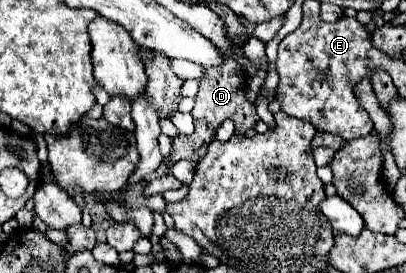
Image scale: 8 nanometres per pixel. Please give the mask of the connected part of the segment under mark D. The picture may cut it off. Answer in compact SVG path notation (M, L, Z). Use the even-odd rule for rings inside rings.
M224 55L224 65L206 69L206 77L200 81L200 91L196 95L196 105L192 109L194 133L192 135L178 135L178 137L174 137L172 153L170 153L172 163L176 163L180 159L190 159L190 161L196 163L198 161L196 149L200 145L204 145L204 143L212 143L216 139L218 127L226 119L234 121L234 125L236 125L234 133L246 133L248 129L252 129L256 125L258 115L256 115L254 105L244 99L244 93L246 93L244 87L246 87L246 75L244 75L242 67L236 63L236 59L230 57L230 55Z

